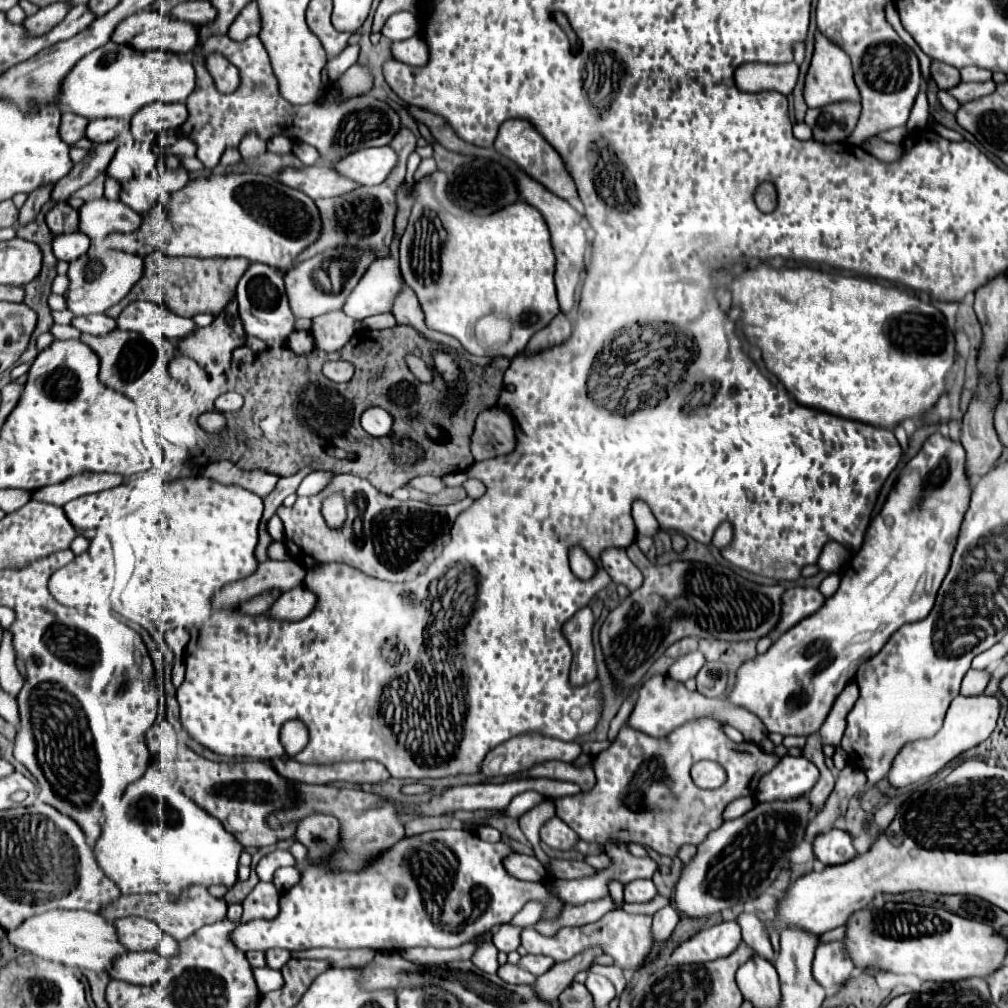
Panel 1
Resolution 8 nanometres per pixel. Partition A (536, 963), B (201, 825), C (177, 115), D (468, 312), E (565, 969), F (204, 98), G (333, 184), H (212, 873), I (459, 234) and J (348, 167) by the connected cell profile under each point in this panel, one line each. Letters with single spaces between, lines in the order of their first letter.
A
B H
C
D I
E
F
G
J

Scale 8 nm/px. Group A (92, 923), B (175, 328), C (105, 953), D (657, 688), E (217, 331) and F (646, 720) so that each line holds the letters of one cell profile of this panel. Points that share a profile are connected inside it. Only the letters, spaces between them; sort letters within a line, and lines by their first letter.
A C
B
D F
E

